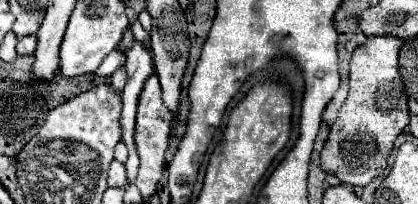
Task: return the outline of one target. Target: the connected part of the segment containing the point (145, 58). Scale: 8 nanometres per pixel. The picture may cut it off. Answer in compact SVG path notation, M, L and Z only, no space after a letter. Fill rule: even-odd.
M135 40L131 50L127 52L127 84L123 88L123 110L121 110L121 130L123 136L121 140L125 142L129 150L129 158L125 162L127 166L127 180L135 182L137 168L139 168L139 156L137 148L133 142L135 134L135 112L137 112L137 96L143 88L143 82L147 80L149 72L153 72L153 62L151 62L151 48L145 46L143 42Z

